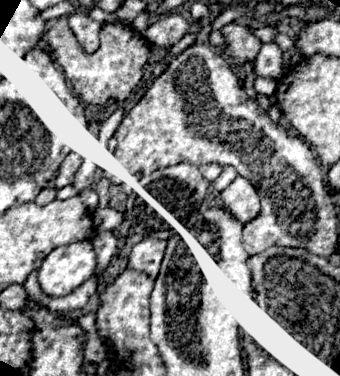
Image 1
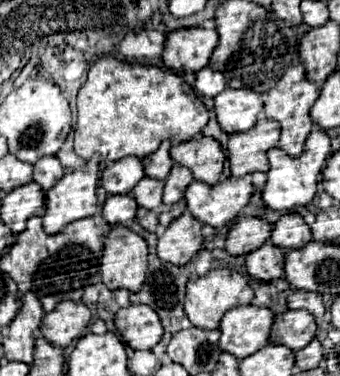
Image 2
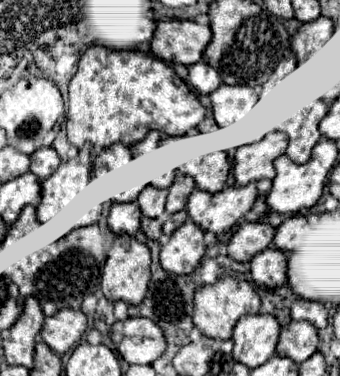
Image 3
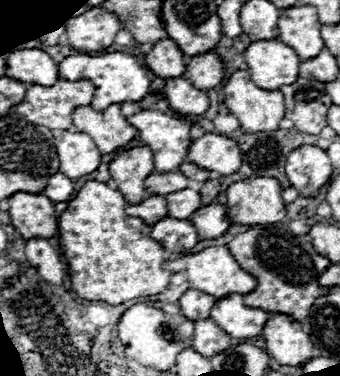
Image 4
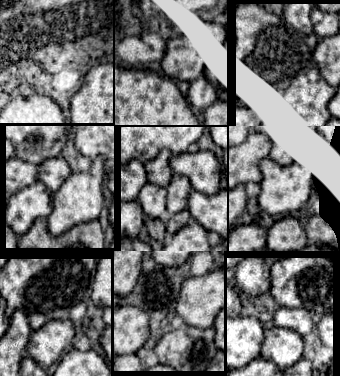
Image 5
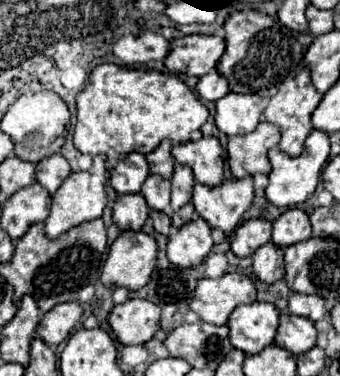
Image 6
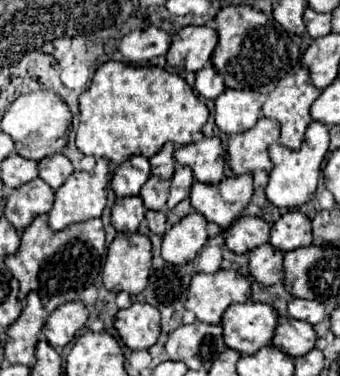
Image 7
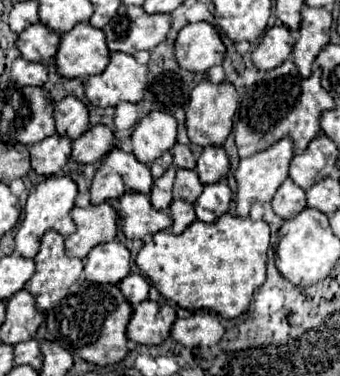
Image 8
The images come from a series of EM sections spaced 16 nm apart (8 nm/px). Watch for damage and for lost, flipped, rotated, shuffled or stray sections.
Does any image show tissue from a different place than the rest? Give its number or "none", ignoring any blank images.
1

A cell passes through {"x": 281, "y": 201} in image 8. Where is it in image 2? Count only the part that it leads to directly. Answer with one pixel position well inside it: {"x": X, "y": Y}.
{"x": 48, "y": 172}

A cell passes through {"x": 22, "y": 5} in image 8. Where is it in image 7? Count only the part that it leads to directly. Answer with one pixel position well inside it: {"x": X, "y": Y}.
{"x": 308, "y": 368}

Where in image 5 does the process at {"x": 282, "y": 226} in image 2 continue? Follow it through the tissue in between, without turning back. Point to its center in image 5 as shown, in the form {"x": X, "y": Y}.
{"x": 286, "y": 236}

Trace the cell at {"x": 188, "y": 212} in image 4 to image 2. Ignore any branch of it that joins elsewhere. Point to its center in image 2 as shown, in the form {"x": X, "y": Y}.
{"x": 149, "y": 191}

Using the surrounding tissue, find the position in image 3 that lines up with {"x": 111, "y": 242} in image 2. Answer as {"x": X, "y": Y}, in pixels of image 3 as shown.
{"x": 114, "y": 251}

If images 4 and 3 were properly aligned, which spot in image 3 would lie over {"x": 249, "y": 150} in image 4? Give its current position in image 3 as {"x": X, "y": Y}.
{"x": 178, "y": 286}

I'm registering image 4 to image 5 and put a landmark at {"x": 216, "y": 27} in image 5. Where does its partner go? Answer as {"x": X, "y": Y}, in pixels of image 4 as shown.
{"x": 12, "y": 204}

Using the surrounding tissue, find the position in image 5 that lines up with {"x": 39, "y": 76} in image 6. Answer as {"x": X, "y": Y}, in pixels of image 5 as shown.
{"x": 27, "y": 80}

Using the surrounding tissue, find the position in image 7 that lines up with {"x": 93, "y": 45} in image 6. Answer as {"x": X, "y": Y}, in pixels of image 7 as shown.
{"x": 98, "y": 42}

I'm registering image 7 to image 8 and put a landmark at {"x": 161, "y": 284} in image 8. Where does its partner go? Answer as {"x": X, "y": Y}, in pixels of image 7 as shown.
{"x": 183, "y": 89}

